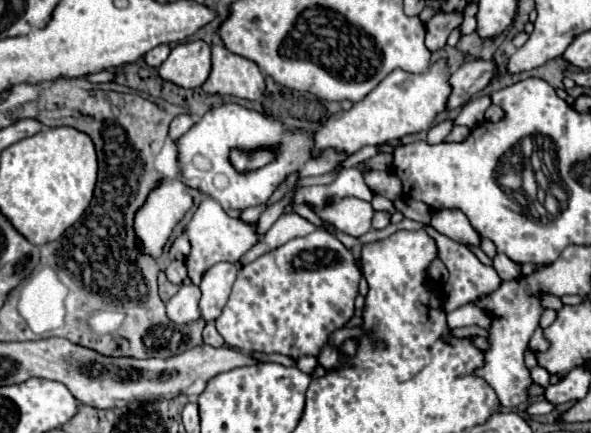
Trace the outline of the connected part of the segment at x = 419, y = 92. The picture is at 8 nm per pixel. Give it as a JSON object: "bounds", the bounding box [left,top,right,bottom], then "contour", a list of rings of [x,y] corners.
{"bounds":[314,59,450,155],"contour":[[[438,59],[436,63],[432,63],[424,73],[418,73],[418,75],[414,75],[414,73],[406,73],[406,71],[402,71],[402,69],[394,69],[374,91],[370,91],[362,101],[358,101],[358,103],[354,103],[354,107],[350,109],[350,111],[340,111],[340,113],[336,113],[336,115],[332,115],[330,119],[328,119],[328,123],[324,125],[324,127],[320,127],[318,131],[316,131],[316,135],[314,135],[314,141],[316,141],[316,149],[314,149],[314,155],[316,155],[316,151],[320,151],[320,149],[326,149],[326,147],[334,147],[334,149],[338,149],[338,151],[346,151],[346,153],[356,153],[356,151],[360,151],[362,147],[366,147],[366,145],[380,145],[380,143],[386,143],[386,141],[394,141],[394,139],[402,139],[404,135],[410,135],[410,133],[418,133],[418,131],[428,131],[430,127],[432,127],[432,123],[434,123],[434,119],[440,115],[440,113],[444,113],[446,111],[446,101],[448,101],[448,97],[450,97],[450,83],[448,83],[448,79],[450,79],[450,71],[448,71],[448,63],[446,63],[446,59]]]}

